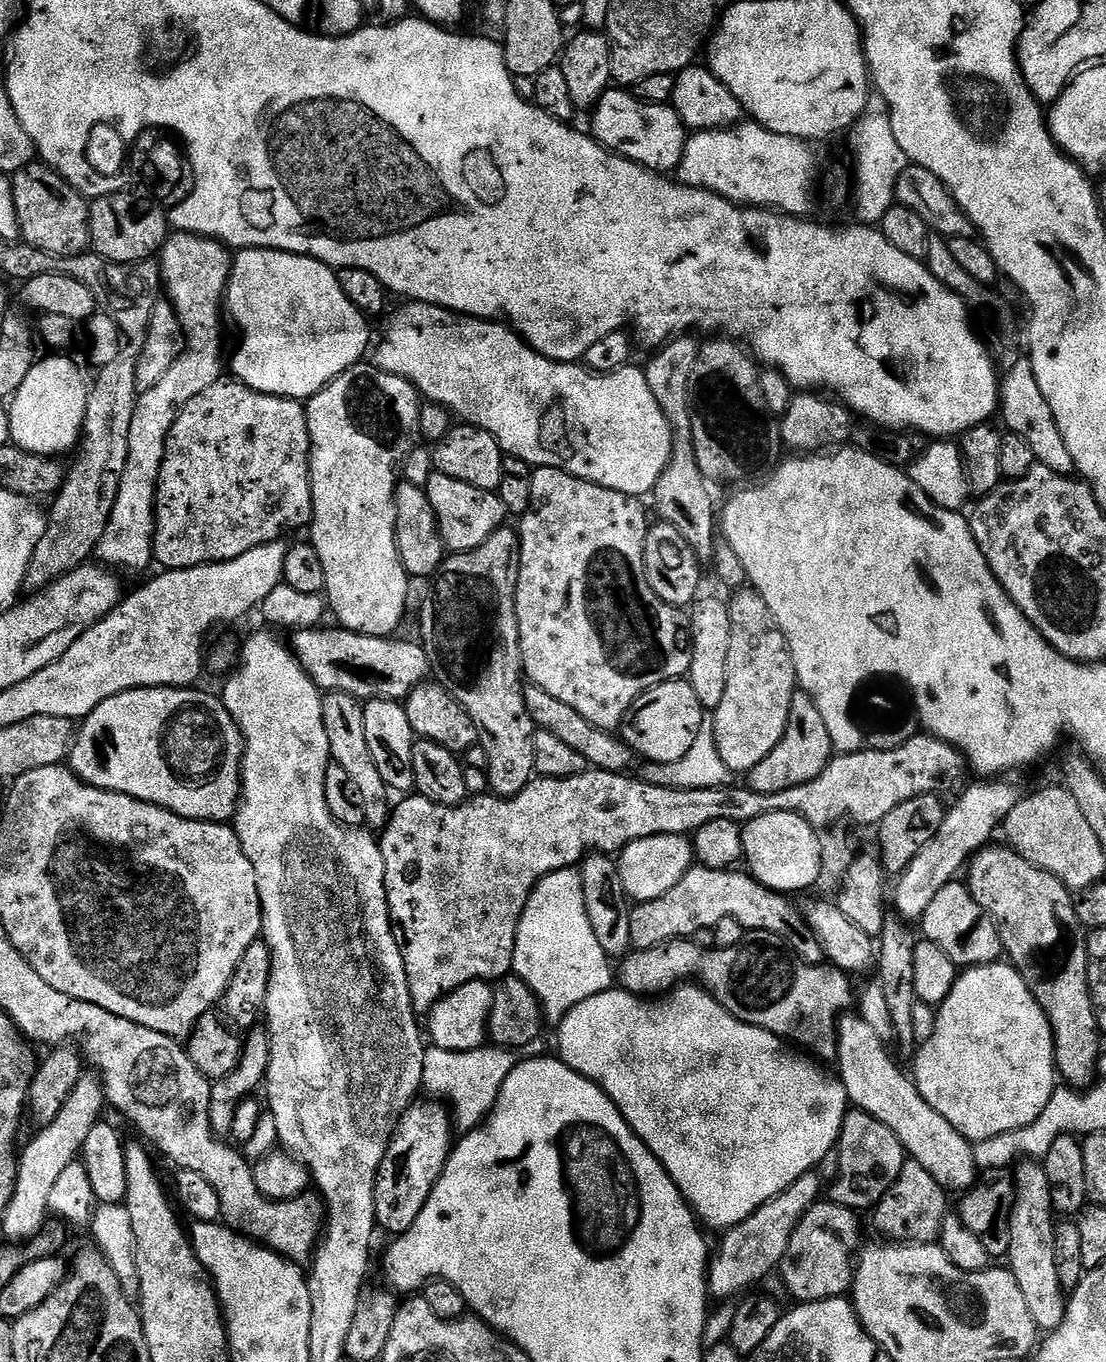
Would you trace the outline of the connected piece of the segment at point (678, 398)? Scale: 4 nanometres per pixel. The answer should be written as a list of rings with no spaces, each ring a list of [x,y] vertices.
[[[680,334],[675,338],[659,345],[656,352],[648,360],[648,365],[643,365],[642,371],[646,382],[650,386],[650,394],[654,394],[654,402],[658,402],[658,410],[668,423],[669,430],[672,432],[672,457],[668,459],[668,466],[664,473],[658,478],[658,482],[652,487],[650,501],[656,507],[656,512],[660,515],[659,519],[663,523],[674,526],[682,538],[686,538],[686,546],[692,551],[693,557],[700,562],[711,561],[712,549],[718,543],[718,512],[712,509],[712,496],[708,493],[710,489],[709,481],[705,480],[702,470],[698,466],[698,458],[694,454],[692,444],[692,427],[690,426],[690,374],[694,370],[696,353],[698,351],[697,341],[692,341],[693,337],[688,334]]]

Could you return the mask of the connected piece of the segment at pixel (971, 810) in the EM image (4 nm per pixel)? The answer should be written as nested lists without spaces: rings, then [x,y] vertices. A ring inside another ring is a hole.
[[[975,782],[969,783],[959,793],[956,805],[949,807],[944,814],[944,821],[938,830],[938,834],[906,866],[904,872],[899,873],[896,884],[896,908],[899,919],[904,922],[919,921],[926,914],[926,906],[937,896],[942,886],[953,883],[956,876],[961,875],[962,869],[968,861],[989,843],[988,840],[1003,825],[1004,819],[1014,810],[1014,806],[1022,799],[1019,792],[1012,784],[1000,784],[1004,782]]]

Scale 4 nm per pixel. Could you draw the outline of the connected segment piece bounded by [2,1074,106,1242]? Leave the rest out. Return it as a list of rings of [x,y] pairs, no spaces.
[[[85,1074],[78,1086],[74,1086],[74,1094],[66,1098],[66,1106],[62,1106],[58,1118],[54,1118],[54,1122],[41,1129],[36,1134],[38,1136],[25,1148],[23,1145],[16,1171],[16,1193],[8,1209],[2,1213],[4,1236],[8,1239],[5,1241],[31,1242],[44,1231],[50,1220],[50,1193],[54,1191],[62,1170],[77,1163],[90,1130],[94,1130],[94,1126],[101,1123],[103,1116],[100,1115],[103,1114],[104,1108],[106,1109],[106,1097],[103,1084],[95,1075]]]

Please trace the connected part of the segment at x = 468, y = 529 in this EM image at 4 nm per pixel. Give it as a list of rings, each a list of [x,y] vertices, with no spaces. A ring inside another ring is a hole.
[[[433,471],[428,477],[426,491],[430,498],[430,506],[436,515],[436,525],[444,539],[444,547],[449,553],[469,552],[496,529],[501,527],[504,516],[504,504],[496,492],[483,492],[466,482],[458,482],[458,478],[450,478],[446,474]]]

